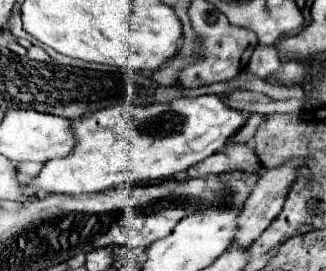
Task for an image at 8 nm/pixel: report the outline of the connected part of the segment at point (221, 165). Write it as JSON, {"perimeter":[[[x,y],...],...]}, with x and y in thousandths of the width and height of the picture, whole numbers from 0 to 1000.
{"perimeter":[[[706,535],[669,572],[644,572],[644,587],[626,587],[601,616],[577,624],[583,653],[620,653],[620,646],[681,646],[681,631],[779,631],[791,616],[791,587],[779,587],[779,550],[761,535]]]}

